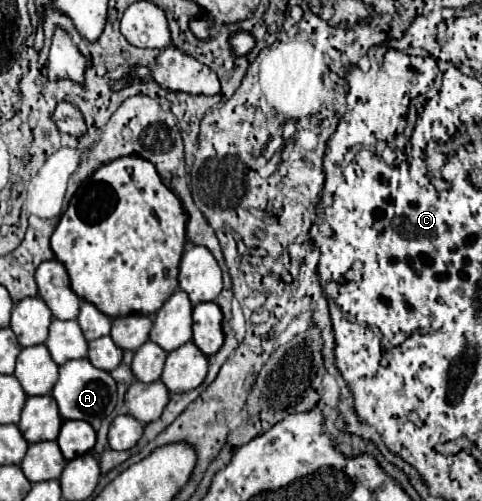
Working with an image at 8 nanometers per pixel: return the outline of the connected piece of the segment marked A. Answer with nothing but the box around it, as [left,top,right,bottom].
[51,359,117,423]

